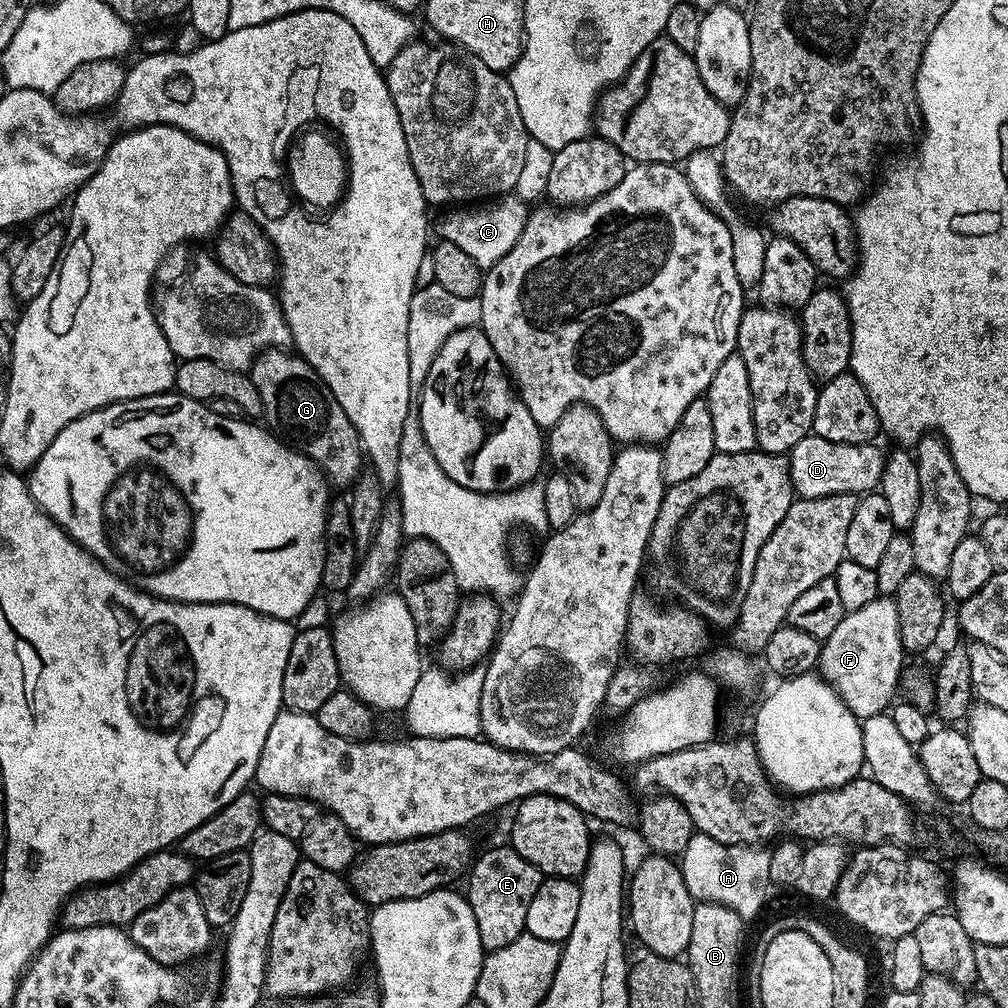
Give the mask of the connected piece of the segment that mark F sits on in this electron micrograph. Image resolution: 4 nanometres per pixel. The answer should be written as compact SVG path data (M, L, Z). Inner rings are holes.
M879 595L870 606L844 613L834 634L822 642L818 672L839 694L842 702L846 702L857 720L863 721L871 715L887 713L897 699L896 687L900 684L900 667L904 659L906 653L898 626L898 606L893 597Z

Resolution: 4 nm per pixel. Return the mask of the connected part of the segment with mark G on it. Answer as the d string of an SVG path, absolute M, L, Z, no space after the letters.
M266 348L252 362L250 375L262 394L263 423L289 448L309 456L320 467L329 485L347 489L362 471L362 445L354 422L338 406L338 398L303 356L284 348Z

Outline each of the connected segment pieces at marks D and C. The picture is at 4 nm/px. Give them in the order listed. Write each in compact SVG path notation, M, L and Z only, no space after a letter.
M810 434L794 446L787 457L788 473L797 497L826 498L834 494L867 494L879 489L886 459L885 449L871 444L830 442L830 438Z
M505 194L489 204L476 202L471 206L456 206L445 211L448 213L437 224L435 221L434 232L439 239L454 242L454 246L460 247L464 253L470 254L470 258L474 258L474 262L478 262L481 270L487 270L512 249L514 242L518 242L528 221L529 211L529 205L519 196Z

